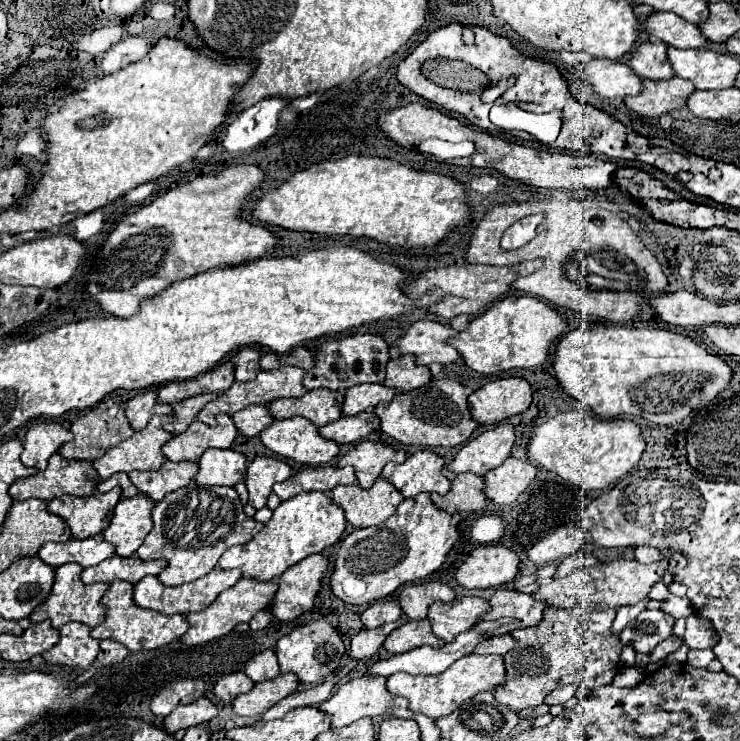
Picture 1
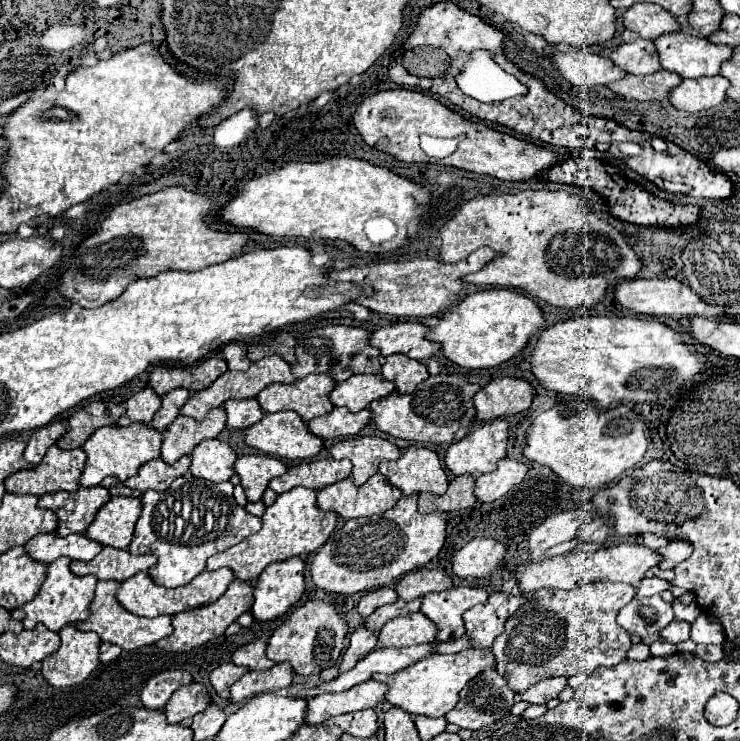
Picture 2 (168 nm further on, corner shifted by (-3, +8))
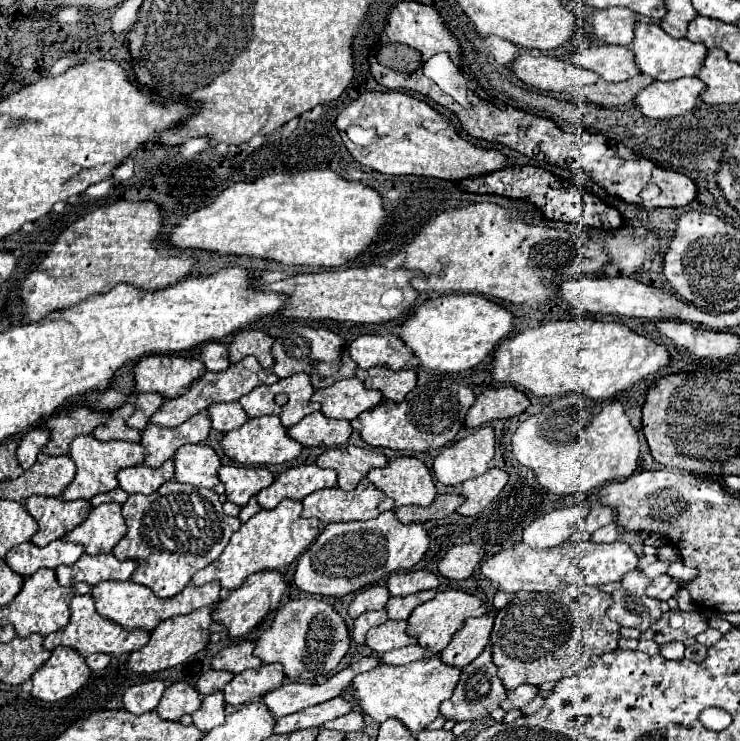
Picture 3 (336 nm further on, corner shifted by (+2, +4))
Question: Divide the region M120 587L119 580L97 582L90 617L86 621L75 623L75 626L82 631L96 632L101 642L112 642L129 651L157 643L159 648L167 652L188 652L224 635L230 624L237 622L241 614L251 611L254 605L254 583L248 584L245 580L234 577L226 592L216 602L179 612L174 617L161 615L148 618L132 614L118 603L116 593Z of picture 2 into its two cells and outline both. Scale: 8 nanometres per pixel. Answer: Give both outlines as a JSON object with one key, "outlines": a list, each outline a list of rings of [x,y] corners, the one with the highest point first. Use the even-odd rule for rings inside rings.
{"outlines":[[[[234,577],[226,592],[211,604],[199,606],[193,610],[179,612],[172,617],[174,631],[170,636],[157,642],[159,648],[171,653],[182,653],[193,650],[224,635],[230,624],[237,622],[241,614],[251,611],[254,605],[254,583],[248,584],[241,578]]],[[[104,580],[96,584],[93,602],[91,604],[91,614],[88,620],[75,623],[75,626],[82,631],[96,632],[101,642],[112,642],[122,647],[123,650],[134,650],[167,638],[172,634],[172,617],[168,615],[155,616],[148,618],[137,616],[128,612],[124,606],[118,603],[116,596],[118,588],[121,587],[119,580]]]]}

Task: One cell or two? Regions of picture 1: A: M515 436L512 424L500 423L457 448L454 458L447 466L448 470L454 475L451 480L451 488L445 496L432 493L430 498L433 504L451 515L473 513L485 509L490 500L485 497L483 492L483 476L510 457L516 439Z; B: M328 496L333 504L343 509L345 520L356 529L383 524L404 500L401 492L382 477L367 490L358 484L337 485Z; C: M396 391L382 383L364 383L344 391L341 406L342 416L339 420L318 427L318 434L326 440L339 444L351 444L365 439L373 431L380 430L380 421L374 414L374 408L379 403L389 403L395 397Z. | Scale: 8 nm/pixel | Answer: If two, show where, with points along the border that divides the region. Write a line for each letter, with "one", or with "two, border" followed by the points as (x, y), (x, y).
A: two, border (454, 475), (470, 472), (482, 477)
B: one
C: two, border (372, 410), (361, 411), (354, 415), (342, 415)

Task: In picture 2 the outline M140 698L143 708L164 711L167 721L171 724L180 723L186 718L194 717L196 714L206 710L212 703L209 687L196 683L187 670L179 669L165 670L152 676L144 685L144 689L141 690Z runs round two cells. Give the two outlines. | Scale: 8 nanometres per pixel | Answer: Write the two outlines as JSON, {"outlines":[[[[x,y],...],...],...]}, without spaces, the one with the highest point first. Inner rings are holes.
{"outlines":[[[[173,669],[155,674],[141,690],[140,698],[143,708],[163,711],[164,706],[178,688],[194,682],[191,673],[187,670]]],[[[194,682],[178,688],[164,706],[163,711],[167,721],[176,724],[206,710],[211,703],[212,696],[209,687]]]]}

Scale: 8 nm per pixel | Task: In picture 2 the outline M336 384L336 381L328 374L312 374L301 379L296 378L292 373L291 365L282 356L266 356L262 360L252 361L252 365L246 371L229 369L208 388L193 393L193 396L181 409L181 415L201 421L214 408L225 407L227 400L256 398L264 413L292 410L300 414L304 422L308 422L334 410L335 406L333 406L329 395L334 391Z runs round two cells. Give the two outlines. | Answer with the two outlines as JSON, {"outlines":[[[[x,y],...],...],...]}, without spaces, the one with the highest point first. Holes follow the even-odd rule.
{"outlines":[[[[279,355],[266,356],[262,360],[253,362],[246,371],[228,370],[219,376],[208,388],[193,393],[193,396],[184,404],[181,409],[182,416],[192,417],[193,420],[201,421],[206,418],[211,410],[217,407],[225,407],[227,400],[256,398],[260,391],[269,384],[294,384],[299,378],[292,373],[291,365]]],[[[312,374],[294,384],[269,384],[258,393],[256,400],[264,413],[292,410],[308,422],[334,410],[329,395],[336,384],[328,374]]]]}

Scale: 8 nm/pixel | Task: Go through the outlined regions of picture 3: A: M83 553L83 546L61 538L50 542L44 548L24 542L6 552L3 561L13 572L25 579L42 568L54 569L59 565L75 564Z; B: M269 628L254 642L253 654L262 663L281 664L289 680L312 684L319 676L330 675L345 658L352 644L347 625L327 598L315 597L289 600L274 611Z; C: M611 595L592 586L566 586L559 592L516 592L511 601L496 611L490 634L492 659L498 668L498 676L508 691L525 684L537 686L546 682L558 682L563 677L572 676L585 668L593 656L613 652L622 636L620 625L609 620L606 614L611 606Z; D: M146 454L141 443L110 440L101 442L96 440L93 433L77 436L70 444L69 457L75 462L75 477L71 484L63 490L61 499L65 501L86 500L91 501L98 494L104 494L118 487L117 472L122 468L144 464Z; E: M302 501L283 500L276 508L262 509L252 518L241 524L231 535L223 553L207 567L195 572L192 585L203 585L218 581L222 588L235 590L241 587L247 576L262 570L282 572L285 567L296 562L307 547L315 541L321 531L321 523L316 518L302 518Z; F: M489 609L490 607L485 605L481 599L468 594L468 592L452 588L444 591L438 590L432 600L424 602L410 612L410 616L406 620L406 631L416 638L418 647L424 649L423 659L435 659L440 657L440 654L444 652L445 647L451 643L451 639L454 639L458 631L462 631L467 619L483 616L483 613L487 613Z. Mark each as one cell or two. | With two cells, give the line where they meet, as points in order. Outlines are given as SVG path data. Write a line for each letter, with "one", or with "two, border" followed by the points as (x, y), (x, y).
A: one
B: one
C: one
D: one
E: one
F: one

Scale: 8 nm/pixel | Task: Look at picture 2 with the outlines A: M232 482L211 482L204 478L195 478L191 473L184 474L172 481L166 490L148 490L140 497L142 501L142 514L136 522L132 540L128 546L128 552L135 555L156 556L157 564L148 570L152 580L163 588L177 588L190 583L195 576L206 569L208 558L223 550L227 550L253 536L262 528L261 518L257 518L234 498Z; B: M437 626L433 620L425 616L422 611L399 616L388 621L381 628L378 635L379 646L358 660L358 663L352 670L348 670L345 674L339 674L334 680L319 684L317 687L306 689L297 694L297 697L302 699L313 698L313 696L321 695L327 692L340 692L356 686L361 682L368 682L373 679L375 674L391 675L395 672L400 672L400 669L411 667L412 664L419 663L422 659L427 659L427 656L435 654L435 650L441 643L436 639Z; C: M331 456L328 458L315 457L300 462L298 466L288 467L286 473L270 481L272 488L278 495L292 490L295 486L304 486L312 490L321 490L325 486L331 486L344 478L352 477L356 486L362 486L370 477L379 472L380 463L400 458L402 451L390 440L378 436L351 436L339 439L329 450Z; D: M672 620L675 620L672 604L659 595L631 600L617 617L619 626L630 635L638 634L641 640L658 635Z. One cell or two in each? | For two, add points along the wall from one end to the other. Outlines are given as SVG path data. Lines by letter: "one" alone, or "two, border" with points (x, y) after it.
A: one
B: two, border (436, 640), (404, 646), (379, 646)
C: two, border (330, 457), (335, 459), (346, 458), (352, 466), (351, 476)
D: one

